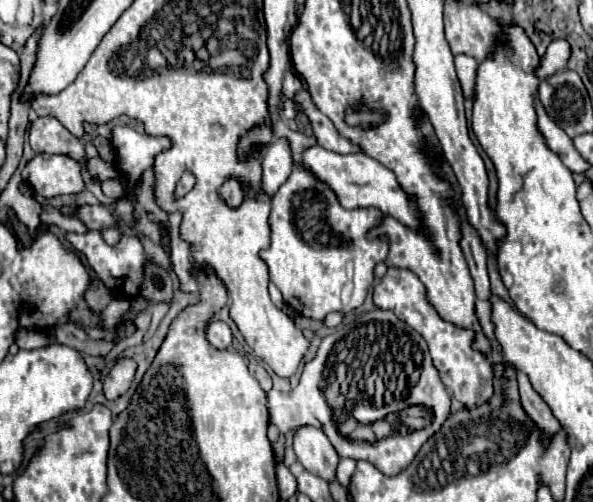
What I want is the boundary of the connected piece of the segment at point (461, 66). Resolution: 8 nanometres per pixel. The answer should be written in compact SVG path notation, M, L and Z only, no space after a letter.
M457 54L455 56L455 68L457 76L463 86L463 94L471 96L473 94L473 80L475 80L475 70L477 70L477 60L467 54Z

